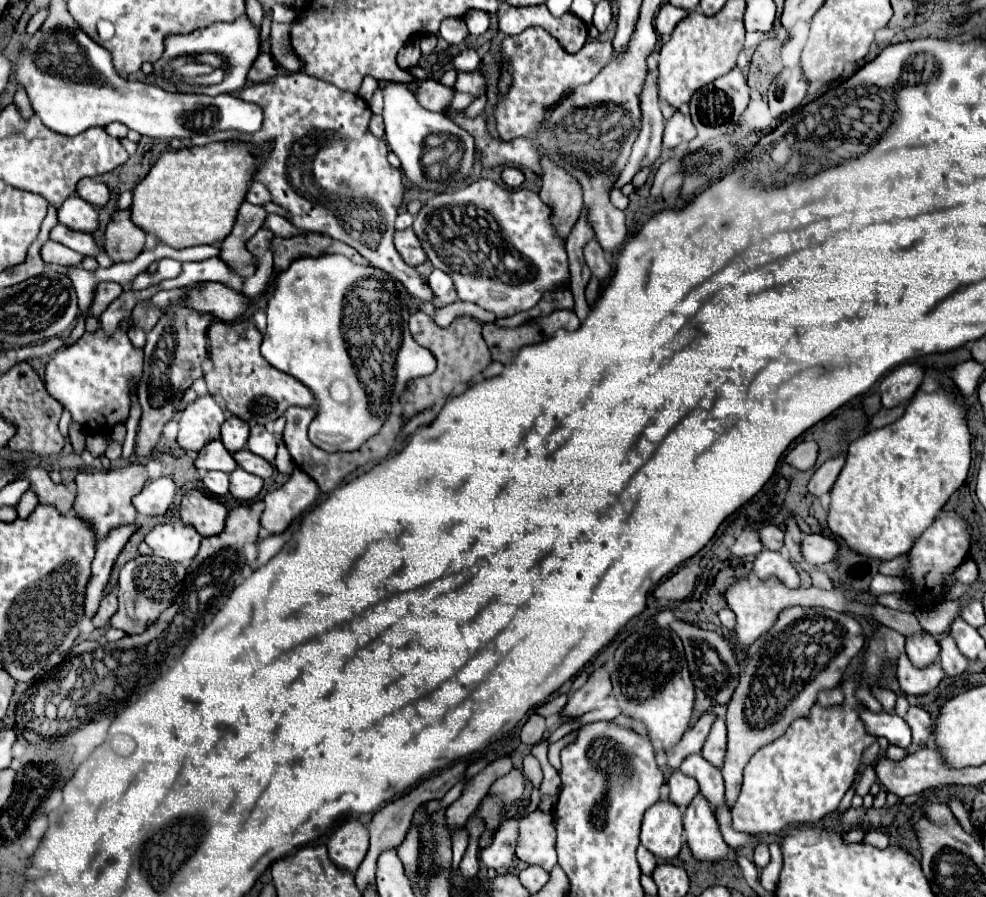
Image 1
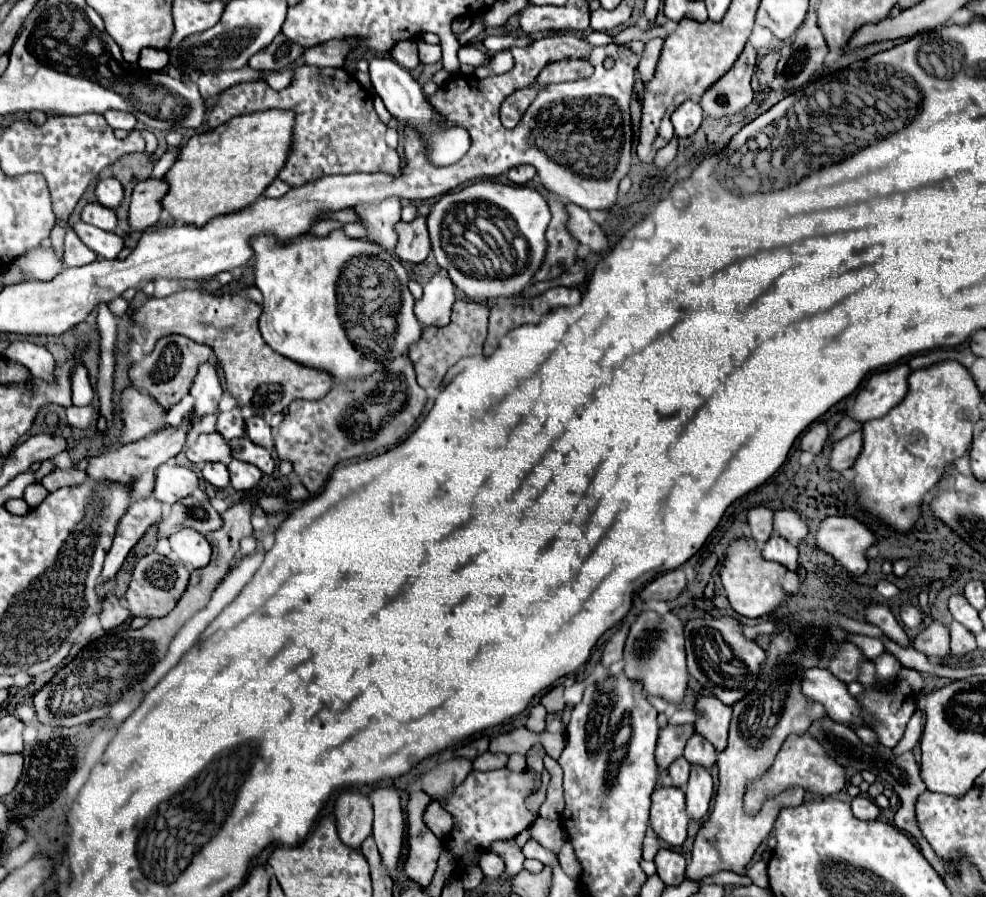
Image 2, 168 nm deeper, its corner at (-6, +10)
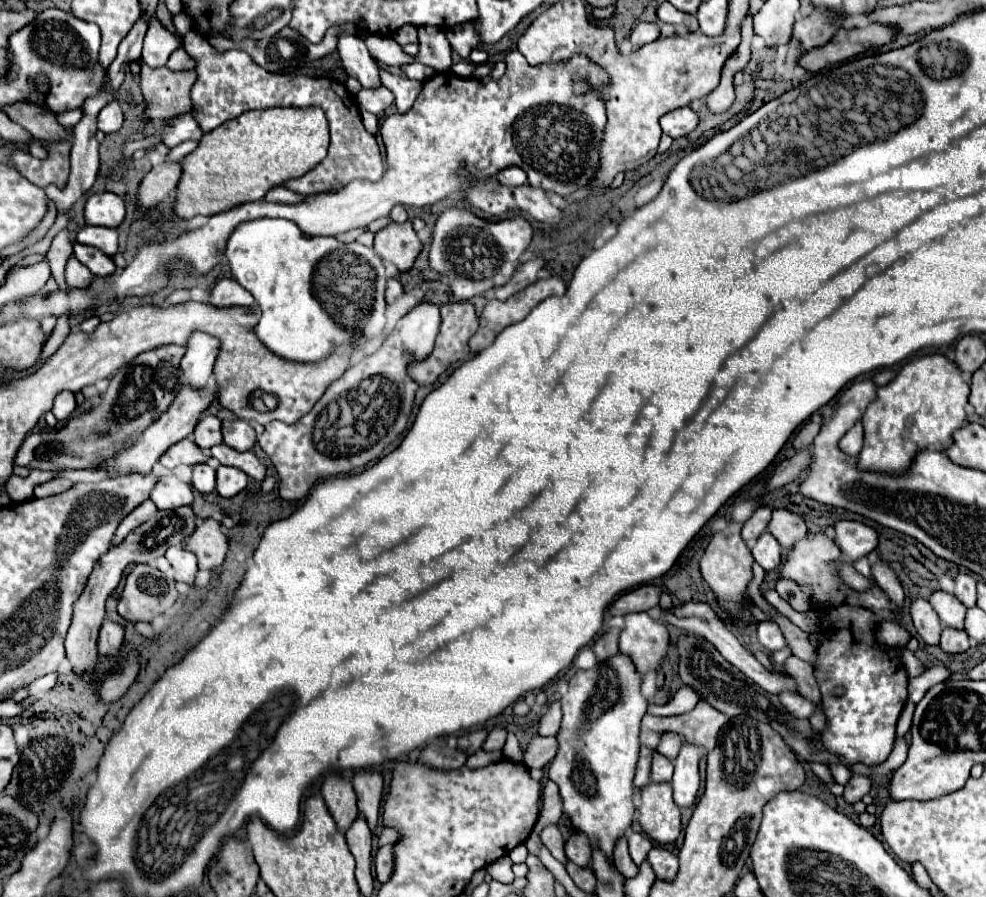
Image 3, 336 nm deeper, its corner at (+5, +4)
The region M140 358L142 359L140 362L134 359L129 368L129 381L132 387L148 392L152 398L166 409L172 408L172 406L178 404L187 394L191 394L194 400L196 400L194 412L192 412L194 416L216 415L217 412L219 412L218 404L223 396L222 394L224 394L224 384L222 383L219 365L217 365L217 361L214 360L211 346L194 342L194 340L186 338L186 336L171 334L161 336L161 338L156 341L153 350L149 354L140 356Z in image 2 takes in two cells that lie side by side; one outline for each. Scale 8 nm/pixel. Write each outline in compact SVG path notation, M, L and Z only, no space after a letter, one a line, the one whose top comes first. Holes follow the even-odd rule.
M171 334L161 336L153 350L140 358L140 362L134 359L129 368L132 387L148 392L161 406L170 409L189 394L199 367L202 363L214 360L214 355L213 349L207 344L199 344L186 336Z
M211 360L198 369L198 374L192 383L189 394L196 400L194 404L194 416L216 415L218 404L224 394L224 384L216 360Z

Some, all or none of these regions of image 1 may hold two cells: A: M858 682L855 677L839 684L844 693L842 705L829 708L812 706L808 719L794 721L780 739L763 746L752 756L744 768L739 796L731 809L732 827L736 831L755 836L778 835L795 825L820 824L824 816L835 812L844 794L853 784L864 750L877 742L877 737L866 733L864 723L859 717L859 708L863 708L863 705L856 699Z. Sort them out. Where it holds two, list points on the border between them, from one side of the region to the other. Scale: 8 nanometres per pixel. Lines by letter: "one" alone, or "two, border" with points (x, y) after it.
A: one

